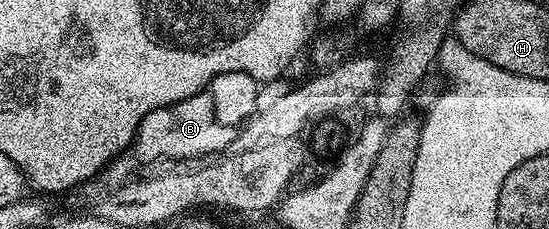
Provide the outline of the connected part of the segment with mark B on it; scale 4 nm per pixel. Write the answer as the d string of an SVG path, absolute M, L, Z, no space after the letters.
M208 91L197 93L175 104L149 112L141 120L127 152L119 153L98 175L107 190L122 188L135 173L138 163L146 165L160 159L192 159L211 156L231 148L238 137L237 126L220 123L214 113L214 102Z

